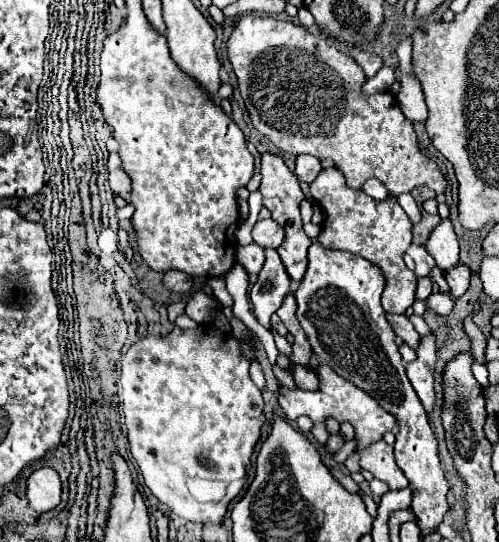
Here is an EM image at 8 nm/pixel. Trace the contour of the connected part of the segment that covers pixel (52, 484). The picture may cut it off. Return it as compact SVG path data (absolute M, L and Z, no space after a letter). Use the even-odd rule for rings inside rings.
M37 468L27 478L27 500L33 510L49 512L61 500L61 480L53 468Z

